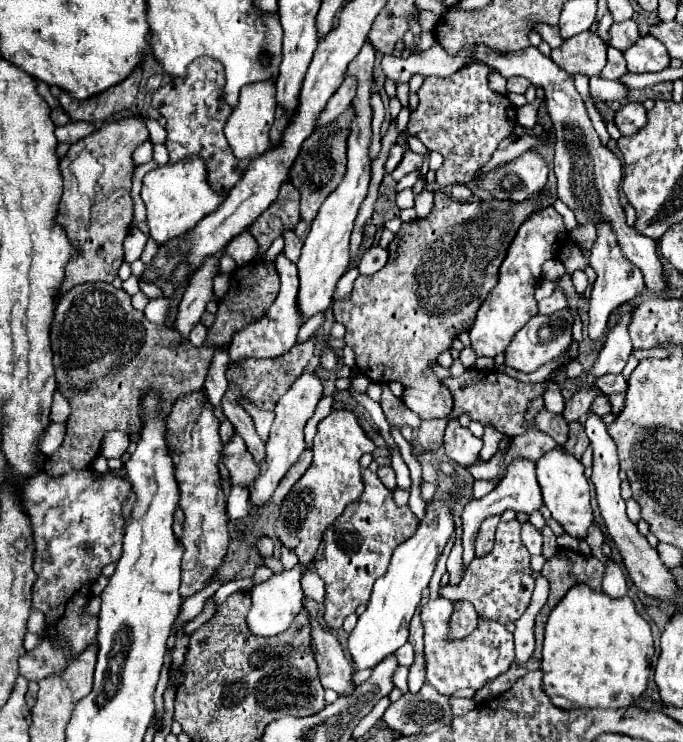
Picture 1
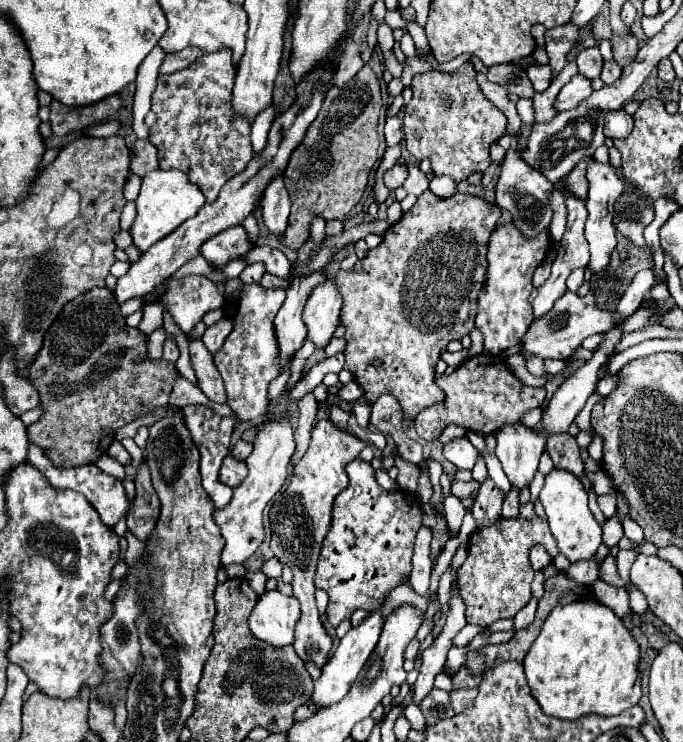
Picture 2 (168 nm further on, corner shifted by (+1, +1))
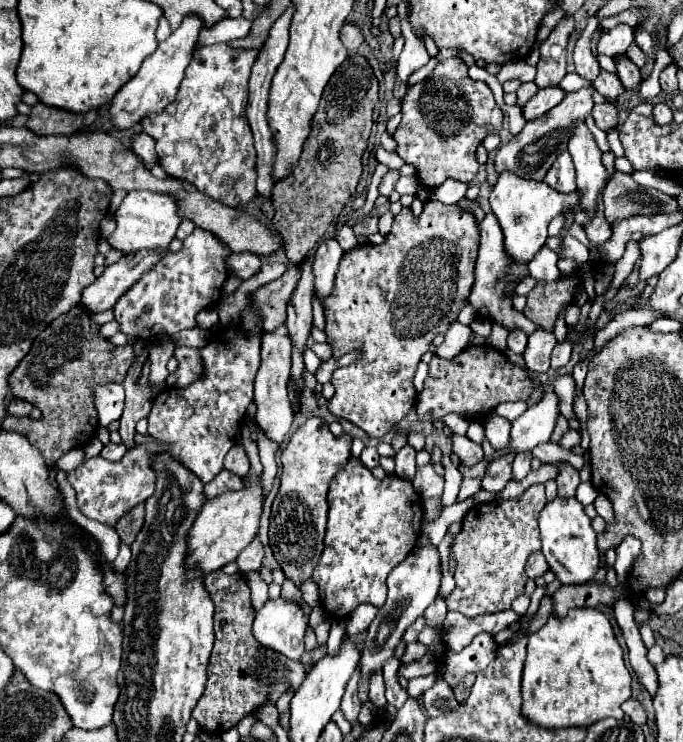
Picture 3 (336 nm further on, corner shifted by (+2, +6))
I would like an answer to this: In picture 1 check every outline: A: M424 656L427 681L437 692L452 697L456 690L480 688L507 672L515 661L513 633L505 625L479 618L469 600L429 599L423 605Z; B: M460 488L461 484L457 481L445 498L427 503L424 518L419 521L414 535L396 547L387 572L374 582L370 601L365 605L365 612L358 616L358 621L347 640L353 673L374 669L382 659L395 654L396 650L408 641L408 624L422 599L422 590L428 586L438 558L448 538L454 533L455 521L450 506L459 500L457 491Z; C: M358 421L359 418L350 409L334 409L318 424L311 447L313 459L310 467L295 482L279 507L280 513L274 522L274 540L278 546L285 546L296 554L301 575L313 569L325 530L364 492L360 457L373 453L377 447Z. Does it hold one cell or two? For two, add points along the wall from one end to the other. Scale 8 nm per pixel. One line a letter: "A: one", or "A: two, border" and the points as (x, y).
A: two, border (455, 601), (448, 620), (447, 635), (451, 640), (463, 638), (471, 632), (479, 618)
B: one
C: one

